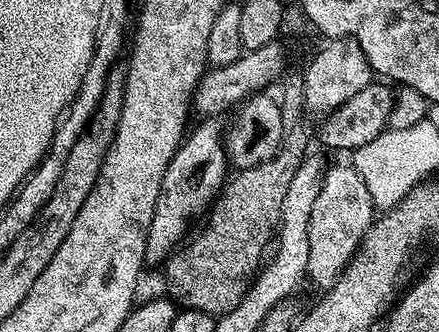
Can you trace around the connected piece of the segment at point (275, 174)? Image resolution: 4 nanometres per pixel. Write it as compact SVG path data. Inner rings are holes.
M284 73L277 88L283 121L283 142L280 150L265 164L238 171L224 185L210 209L206 219L207 227L195 239L192 237L178 252L172 253L165 263L170 297L180 307L209 312L216 316L227 314L237 308L264 265L265 255L279 229L281 204L285 204L285 192L293 180L293 172L297 172L297 168L301 168L303 161L309 157L307 130L303 127L307 101L303 91L302 73Z

